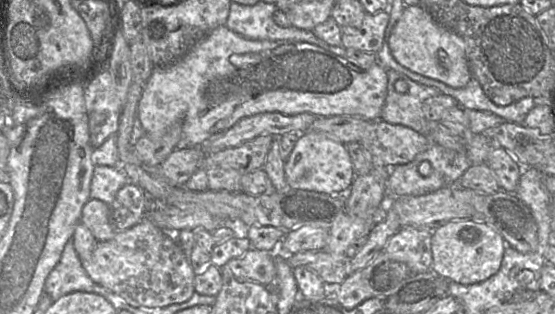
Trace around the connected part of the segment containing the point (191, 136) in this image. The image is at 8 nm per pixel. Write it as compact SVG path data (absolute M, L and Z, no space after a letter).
M223 25L199 40L178 61L153 71L139 100L137 116L147 136L163 136L174 125L181 124L180 147L200 147L241 119L264 112L285 115L310 113L316 117L348 115L368 121L380 120L387 96L387 83L387 69L379 63L363 70L344 57L316 45L306 42L250 40Z

